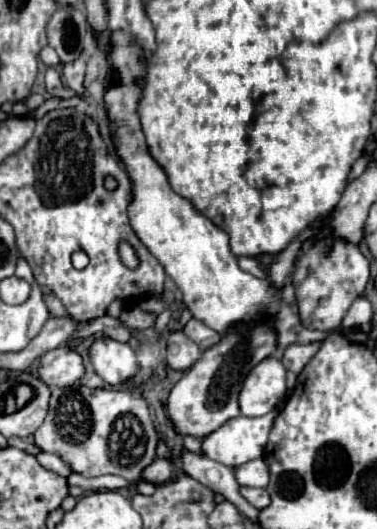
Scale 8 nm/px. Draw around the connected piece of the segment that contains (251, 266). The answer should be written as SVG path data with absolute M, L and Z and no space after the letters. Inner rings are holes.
M239 257L237 259L237 263L239 263L239 267L243 269L243 271L247 271L247 273L251 273L251 275L255 275L255 277L265 277L265 273L259 269L259 265L257 265L257 261L255 259L251 259L251 257Z

